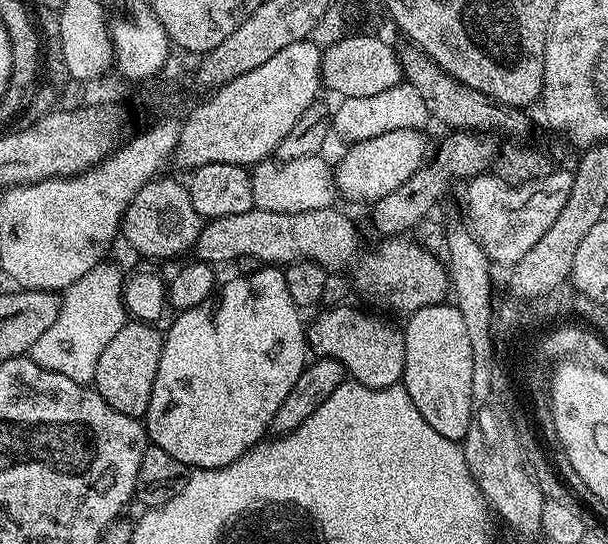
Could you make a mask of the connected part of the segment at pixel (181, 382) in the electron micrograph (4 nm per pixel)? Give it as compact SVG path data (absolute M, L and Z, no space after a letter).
M262 266L255 274L250 276L234 275L232 279L226 284L224 281L220 285L219 291L210 296L209 299L204 300L199 306L186 312L177 312L174 315L173 325L170 326L169 333L167 331L164 333L161 342L159 370L155 374L155 386L151 390L151 402L143 417L145 430L152 447L167 450L167 454L171 454L171 458L183 462L193 470L222 468L235 462L243 453L262 443L264 436L261 435L265 431L267 433L270 431L275 418L275 410L279 410L283 398L287 398L287 394L291 394L291 386L295 386L295 382L299 382L299 374L307 367L307 359L305 360L305 354L307 355L306 325L303 322L301 324L303 312L291 298L290 292L287 291L284 271L277 266Z

